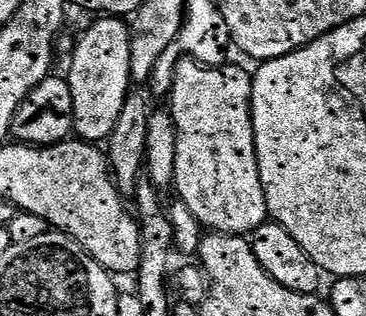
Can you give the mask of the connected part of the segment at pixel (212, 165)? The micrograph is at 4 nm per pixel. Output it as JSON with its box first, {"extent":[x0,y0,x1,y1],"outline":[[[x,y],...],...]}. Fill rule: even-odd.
{"extent":[169,56,268,236],"outline":[[[183,56],[176,66],[169,109],[177,128],[177,172],[174,193],[179,193],[187,210],[211,232],[224,236],[247,236],[268,221],[267,201],[257,168],[255,133],[251,119],[251,79],[239,66],[205,66]]]}

